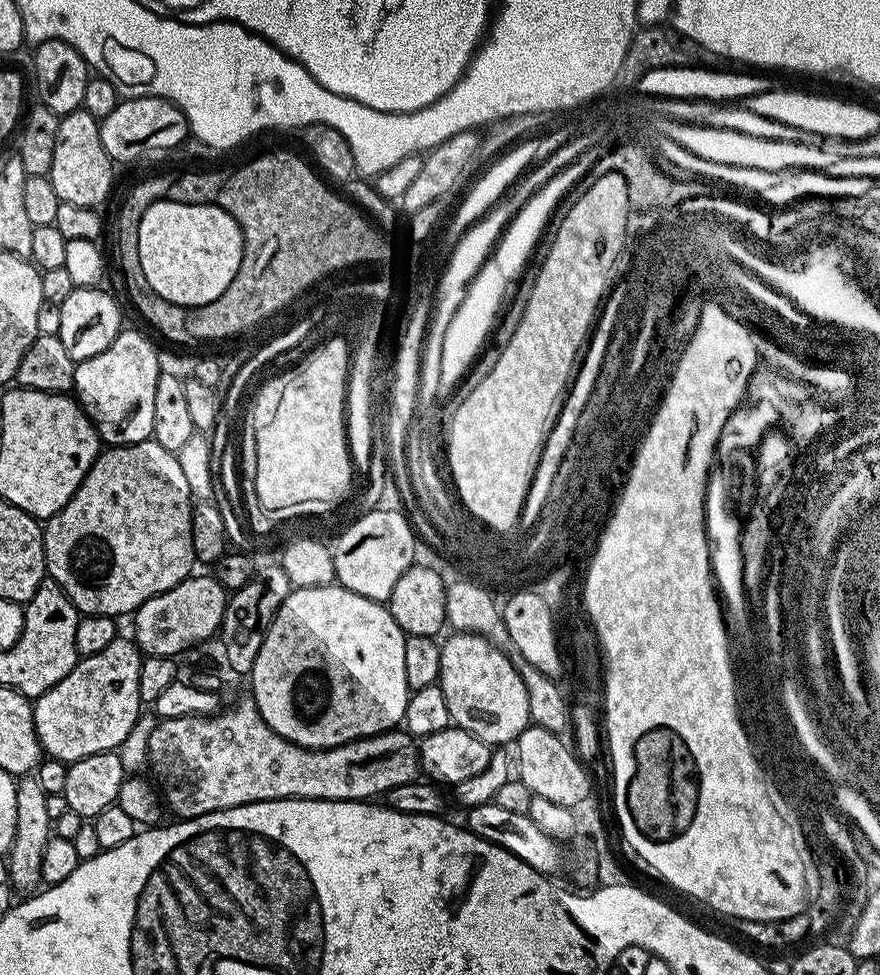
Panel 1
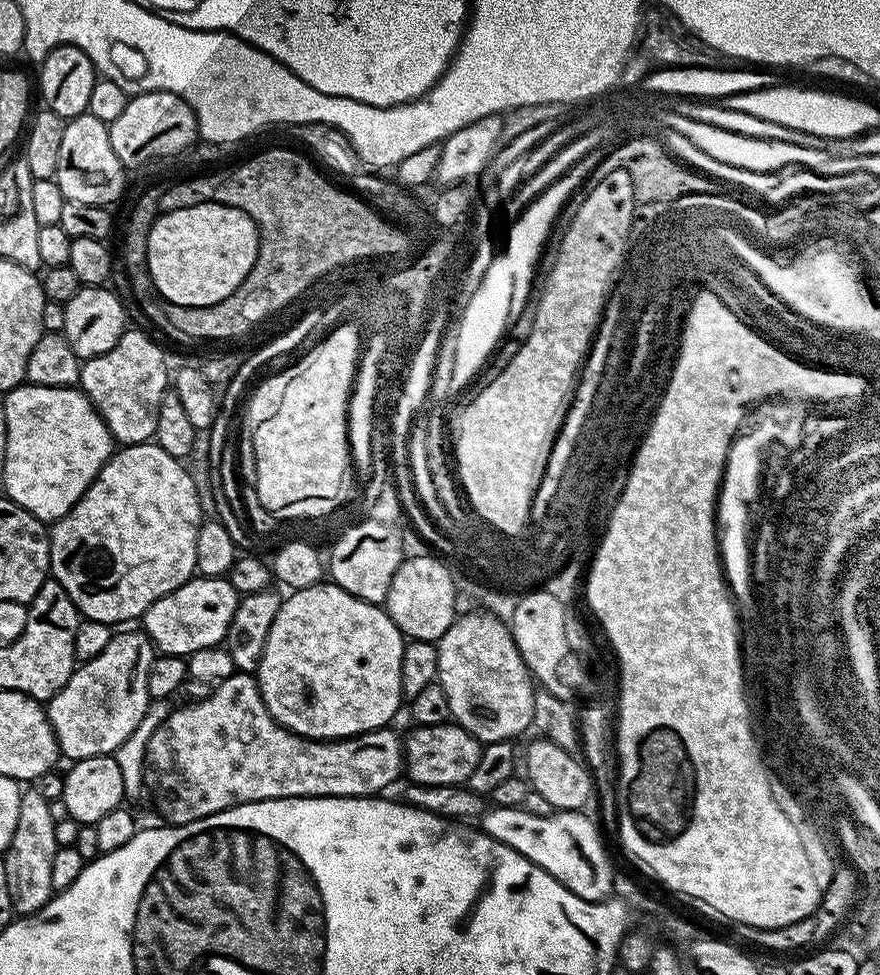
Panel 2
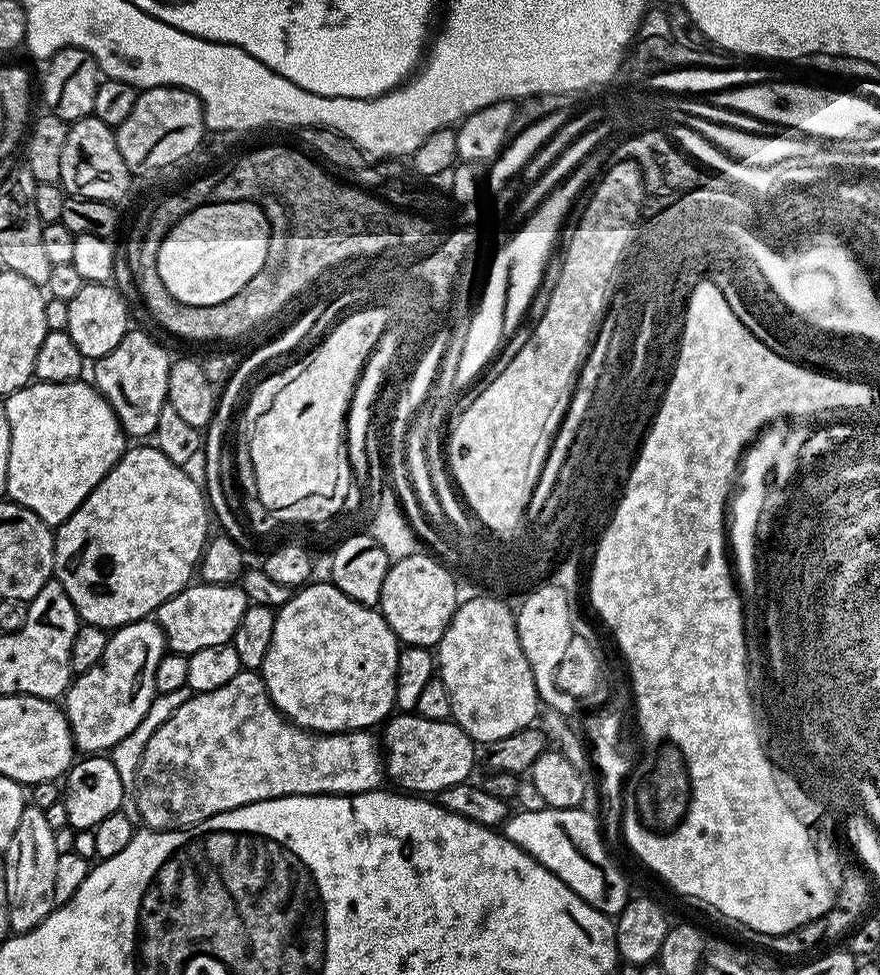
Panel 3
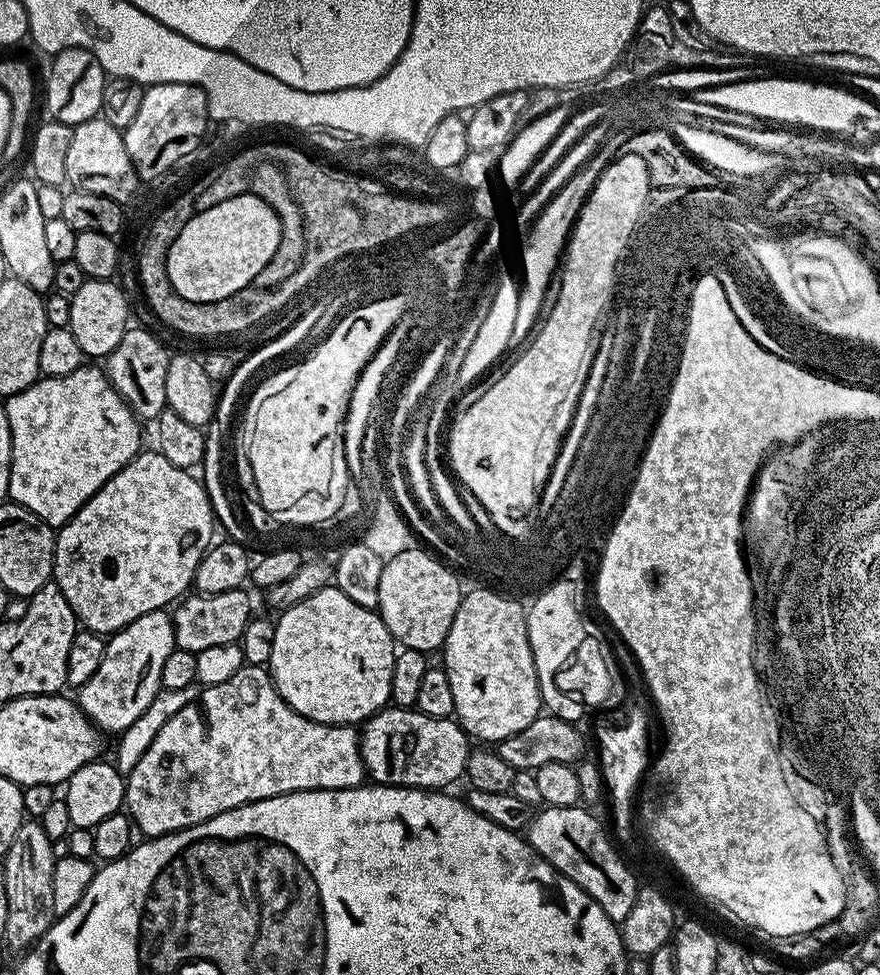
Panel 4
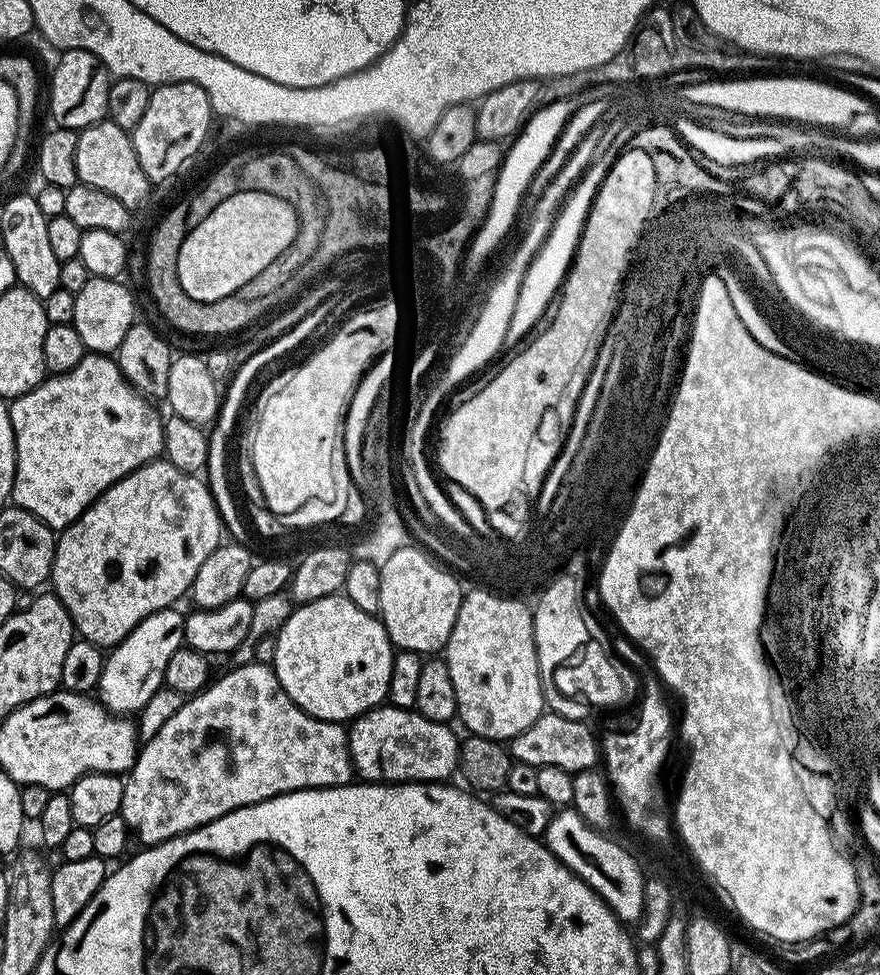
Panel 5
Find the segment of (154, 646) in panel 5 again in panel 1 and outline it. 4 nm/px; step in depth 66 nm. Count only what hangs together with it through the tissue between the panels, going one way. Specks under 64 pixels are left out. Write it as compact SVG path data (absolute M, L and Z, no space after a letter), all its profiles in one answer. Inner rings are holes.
M117 638L102 650L102 654L94 654L77 659L74 670L62 678L46 694L35 697L32 710L32 721L36 724L36 733L40 739L41 749L51 759L62 760L65 764L73 764L76 760L86 758L90 754L102 754L119 749L130 734L136 721L142 716L142 705L138 694L138 678L142 674L144 656L135 639Z

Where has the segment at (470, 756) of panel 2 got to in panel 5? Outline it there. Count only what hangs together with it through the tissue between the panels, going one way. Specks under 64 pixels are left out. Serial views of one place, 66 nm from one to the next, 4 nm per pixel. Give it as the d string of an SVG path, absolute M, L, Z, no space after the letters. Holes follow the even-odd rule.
M371 708L347 725L355 775L377 784L431 784L449 779L460 763L460 740L448 724L439 724L411 708Z

